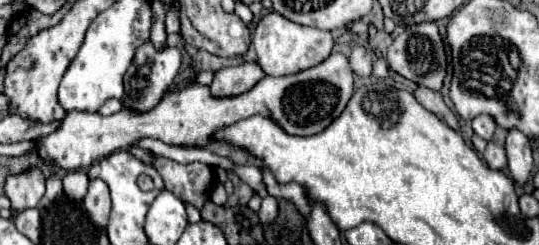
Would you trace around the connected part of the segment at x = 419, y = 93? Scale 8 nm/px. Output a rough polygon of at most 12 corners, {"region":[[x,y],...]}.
{"region":[[421,88],[417,98],[441,122],[461,132],[455,112],[445,106],[439,92]]}

